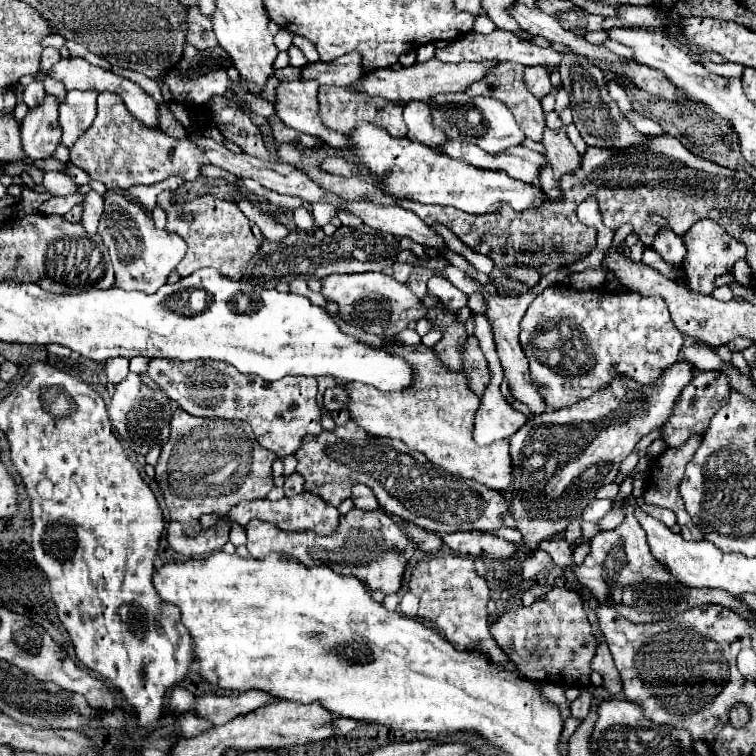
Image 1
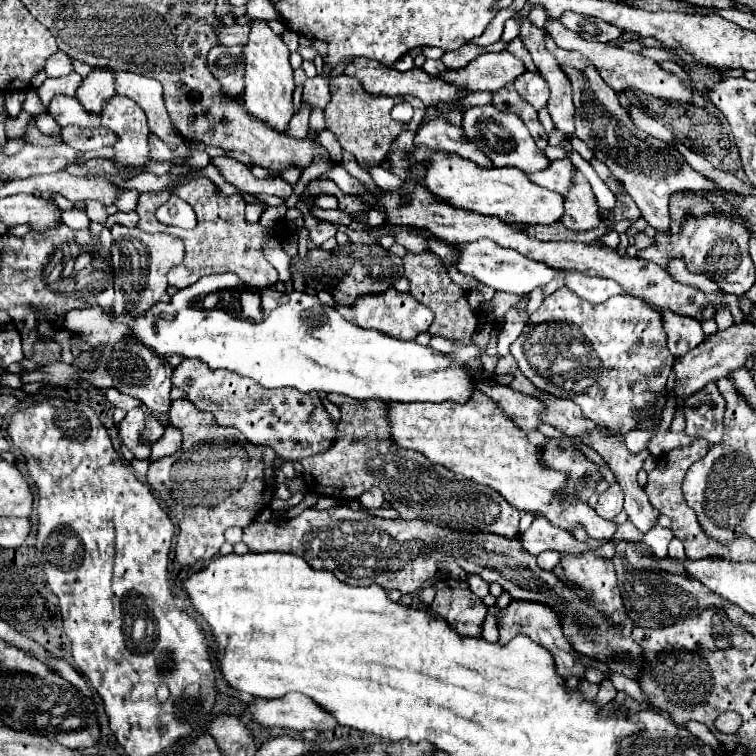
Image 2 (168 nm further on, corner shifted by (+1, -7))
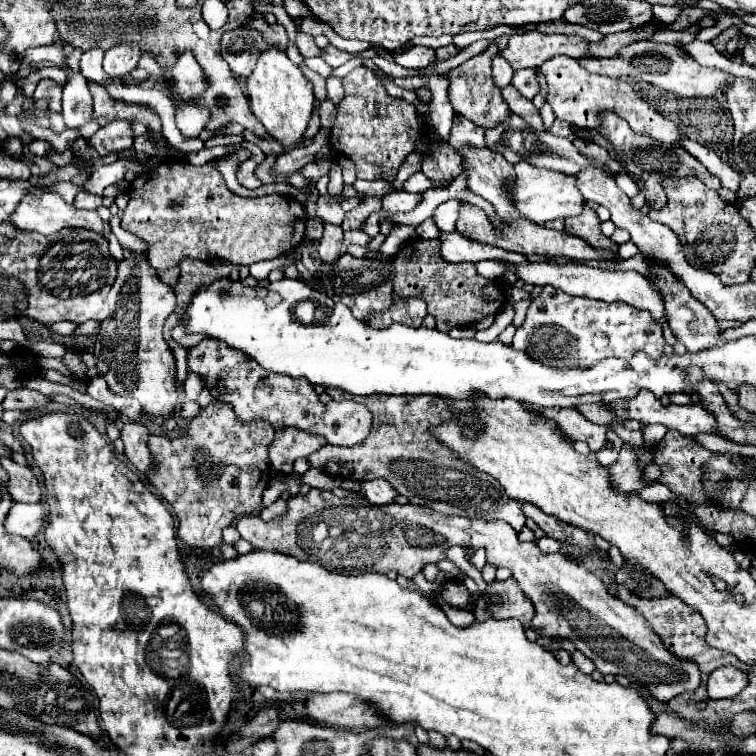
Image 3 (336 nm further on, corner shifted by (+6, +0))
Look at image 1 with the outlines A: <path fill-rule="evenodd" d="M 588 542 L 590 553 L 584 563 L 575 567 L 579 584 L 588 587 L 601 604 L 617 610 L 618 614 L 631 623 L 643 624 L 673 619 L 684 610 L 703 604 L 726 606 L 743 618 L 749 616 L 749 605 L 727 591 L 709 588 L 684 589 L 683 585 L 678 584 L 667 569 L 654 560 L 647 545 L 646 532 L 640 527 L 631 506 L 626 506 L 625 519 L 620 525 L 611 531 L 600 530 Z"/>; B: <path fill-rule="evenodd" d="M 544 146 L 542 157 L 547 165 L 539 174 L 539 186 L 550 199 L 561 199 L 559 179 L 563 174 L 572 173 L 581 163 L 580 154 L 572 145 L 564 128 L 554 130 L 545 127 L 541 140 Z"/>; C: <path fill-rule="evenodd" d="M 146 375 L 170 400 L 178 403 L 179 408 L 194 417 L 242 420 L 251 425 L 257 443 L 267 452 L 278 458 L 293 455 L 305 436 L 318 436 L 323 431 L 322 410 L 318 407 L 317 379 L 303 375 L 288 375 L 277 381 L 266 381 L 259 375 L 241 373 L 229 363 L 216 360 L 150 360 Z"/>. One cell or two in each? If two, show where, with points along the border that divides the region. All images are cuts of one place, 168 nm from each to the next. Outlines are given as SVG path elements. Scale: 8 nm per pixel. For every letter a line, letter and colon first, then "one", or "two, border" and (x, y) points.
A: one
B: one
C: one

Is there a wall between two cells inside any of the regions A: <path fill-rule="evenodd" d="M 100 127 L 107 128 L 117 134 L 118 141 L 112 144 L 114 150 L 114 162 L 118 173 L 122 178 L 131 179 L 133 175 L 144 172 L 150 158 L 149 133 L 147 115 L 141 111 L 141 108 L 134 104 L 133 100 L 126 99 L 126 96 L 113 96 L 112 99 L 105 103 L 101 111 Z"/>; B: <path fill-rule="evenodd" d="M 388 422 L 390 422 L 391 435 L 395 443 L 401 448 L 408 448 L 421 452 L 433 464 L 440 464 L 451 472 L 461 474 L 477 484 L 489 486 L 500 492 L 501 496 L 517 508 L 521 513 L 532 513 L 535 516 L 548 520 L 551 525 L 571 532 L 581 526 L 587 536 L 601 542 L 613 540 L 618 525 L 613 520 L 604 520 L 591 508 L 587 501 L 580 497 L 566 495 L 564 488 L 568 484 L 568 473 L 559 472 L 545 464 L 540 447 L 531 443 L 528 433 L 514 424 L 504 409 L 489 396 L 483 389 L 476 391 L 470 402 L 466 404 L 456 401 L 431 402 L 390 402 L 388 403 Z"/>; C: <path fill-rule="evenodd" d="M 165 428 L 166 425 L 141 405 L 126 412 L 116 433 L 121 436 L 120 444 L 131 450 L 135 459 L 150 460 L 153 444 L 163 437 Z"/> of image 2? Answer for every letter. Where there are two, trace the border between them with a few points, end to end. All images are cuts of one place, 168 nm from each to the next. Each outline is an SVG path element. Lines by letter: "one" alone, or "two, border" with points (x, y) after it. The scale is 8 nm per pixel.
A: one
B: one
C: one

